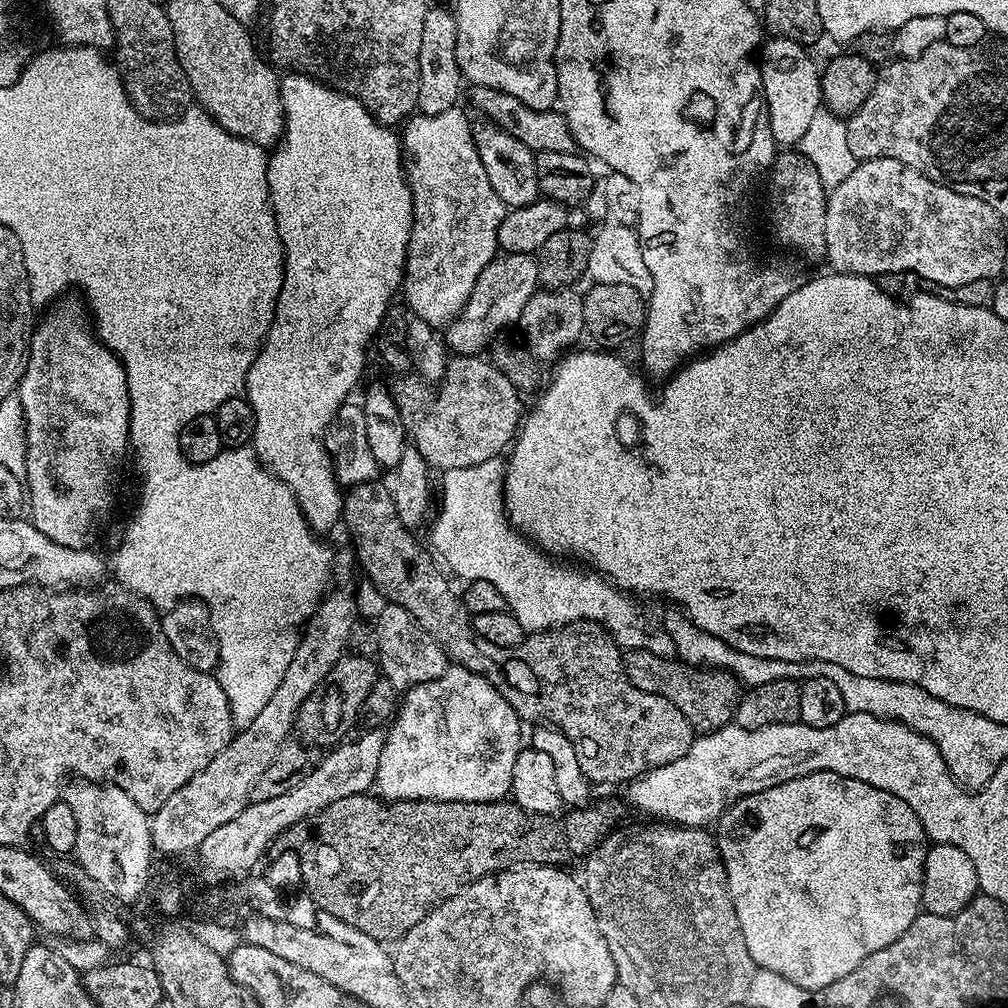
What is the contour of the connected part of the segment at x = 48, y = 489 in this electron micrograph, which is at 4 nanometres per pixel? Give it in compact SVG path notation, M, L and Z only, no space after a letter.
M112 394L110 400L114 406L110 406L108 410L96 410L96 404L86 404L80 398L78 400L52 400L52 404L30 404L30 416L24 416L24 437L28 445L26 446L26 504L30 509L30 519L34 527L42 530L42 534L46 534L46 538L50 538L50 542L58 542L67 548L92 548L94 542L92 539L96 536L96 528L92 523L100 520L112 508L112 487L116 484L116 471L120 468L120 463L124 460L124 452L129 451L130 441L128 439L128 420L122 420L118 424L118 412L112 410L124 410L124 417L130 418L132 407L130 406L130 398L126 397L124 406L118 406L120 396Z

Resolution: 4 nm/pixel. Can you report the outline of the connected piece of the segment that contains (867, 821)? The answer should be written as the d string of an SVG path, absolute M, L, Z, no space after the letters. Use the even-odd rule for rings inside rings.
M815 772L799 776L790 782L782 782L778 786L770 786L770 790L762 790L758 794L750 794L733 802L720 817L714 835L716 844L720 847L730 898L734 902L734 910L738 914L738 922L742 926L742 938L746 938L746 950L750 950L750 958L754 958L757 968L782 974L784 978L790 978L790 982L802 986L810 994L819 993L830 987L834 982L838 982L838 978L846 978L846 974L850 974L850 970L854 970L858 962L870 958L870 954L882 950L882 946L890 946L890 942L906 934L910 922L922 911L920 899L924 881L924 863L930 844L924 834L922 822L918 822L918 814L910 810L906 802L894 798L894 794L886 790L878 790L861 780L845 778L833 772Z

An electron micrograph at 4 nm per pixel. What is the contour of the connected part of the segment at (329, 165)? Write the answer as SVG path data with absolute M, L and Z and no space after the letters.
M301 72L285 75L280 81L280 97L284 103L284 134L280 143L271 149L268 157L268 197L274 210L274 218L278 226L278 238L284 247L284 281L282 290L276 299L276 312L272 316L272 324L268 328L268 335L260 345L254 362L246 374L243 395L254 414L254 430L250 447L255 452L260 463L268 471L275 474L294 494L306 522L313 532L324 534L337 523L341 523L344 515L344 497L342 485L336 478L333 457L330 455L329 445L326 443L326 433L335 421L340 405L349 399L348 392L356 388L360 375L364 372L364 355L373 343L374 337L384 323L384 315L389 304L393 303L392 296L401 291L404 282L404 263L408 257L408 243L412 233L412 191L408 185L406 160L402 155L402 140L396 136L391 127L381 124L372 111L360 100L338 92L334 88L315 80L313 76L303 76Z

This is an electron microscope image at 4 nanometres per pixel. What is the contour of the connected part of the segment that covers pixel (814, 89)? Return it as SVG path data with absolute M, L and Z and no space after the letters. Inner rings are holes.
M781 36L763 41L762 53L764 60L759 61L760 77L764 87L764 97L768 103L770 130L774 134L777 145L799 145L802 134L810 127L814 114L821 111L822 97L820 94L821 69L816 68L812 56L805 45L787 40Z

